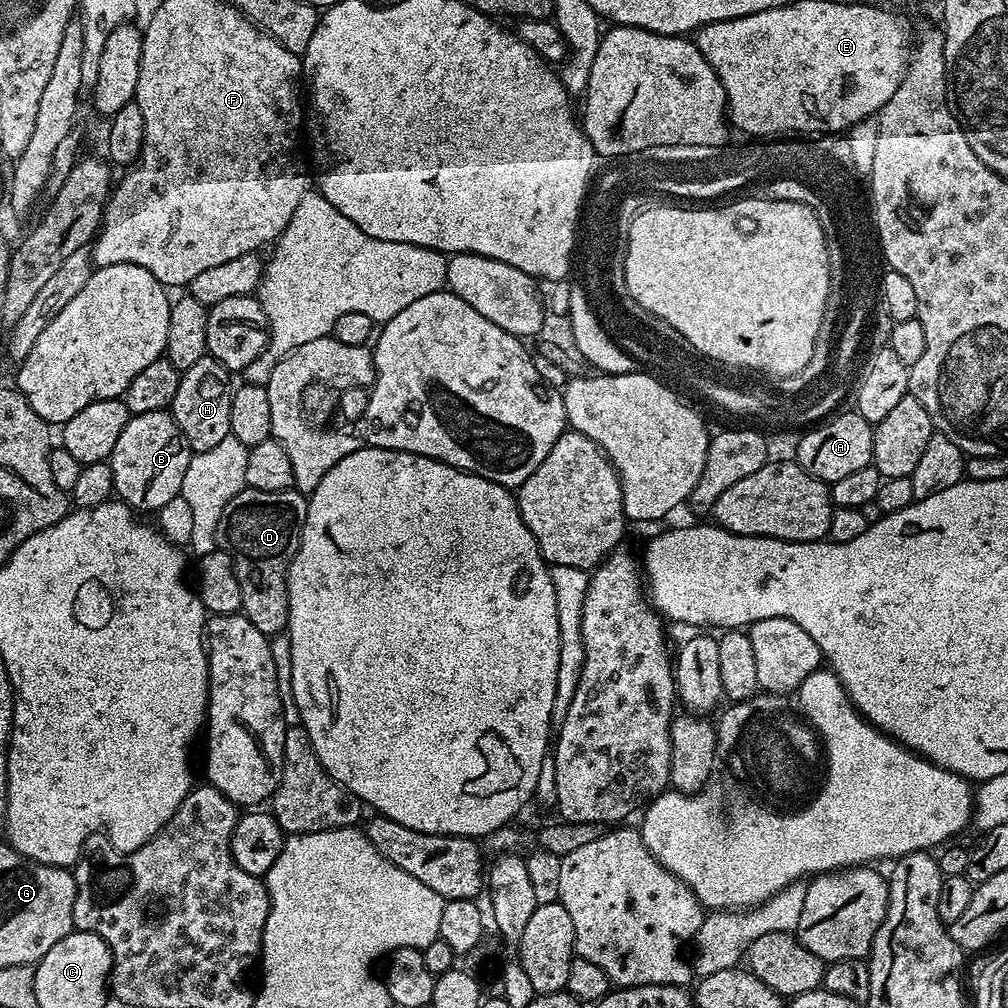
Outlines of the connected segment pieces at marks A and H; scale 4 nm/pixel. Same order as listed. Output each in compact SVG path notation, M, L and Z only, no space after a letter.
M855 410L838 415L809 427L804 433L809 432L801 438L794 456L795 463L806 469L814 478L825 482L842 478L853 470L862 470L862 466L872 463L873 425Z
M205 354L194 366L183 369L178 382L178 394L170 409L178 430L186 438L193 453L205 452L218 446L222 438L232 434L230 430L230 402L234 391L233 373L224 368L213 356Z

